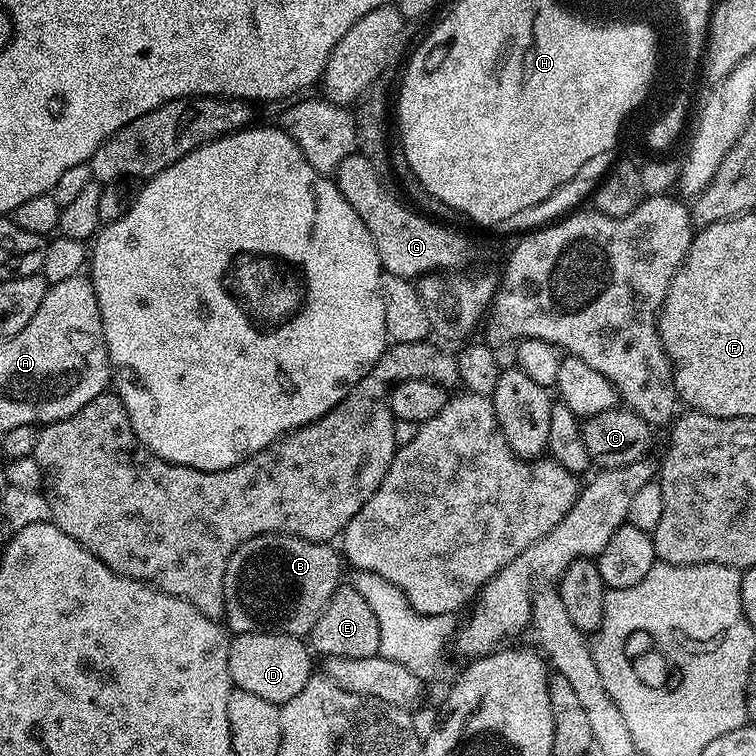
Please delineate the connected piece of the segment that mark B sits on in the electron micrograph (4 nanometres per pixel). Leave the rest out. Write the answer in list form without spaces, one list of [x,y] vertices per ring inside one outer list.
[[[269,534],[250,538],[230,558],[224,579],[224,619],[229,633],[285,632],[287,636],[307,637],[308,631],[322,614],[326,602],[341,587],[342,556],[328,542],[317,542],[295,534]]]

